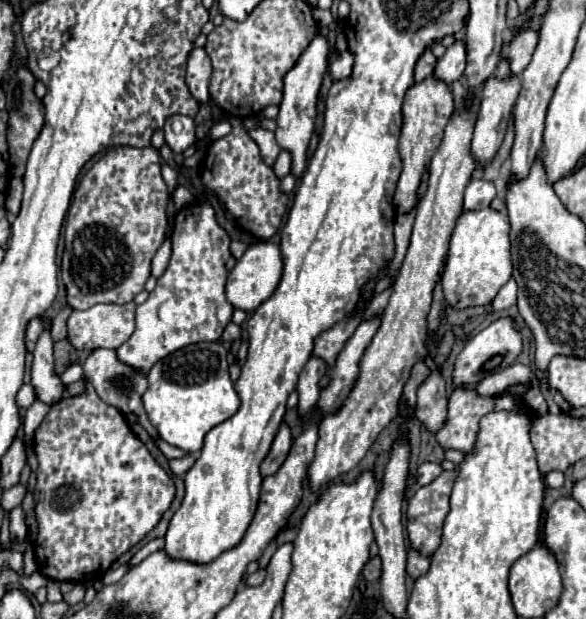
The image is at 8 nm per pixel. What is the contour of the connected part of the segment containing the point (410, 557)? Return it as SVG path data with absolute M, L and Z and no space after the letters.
M409 549L407 553L407 575L411 575L413 579L419 579L419 575L425 575L429 567L429 559L419 555L417 551Z

